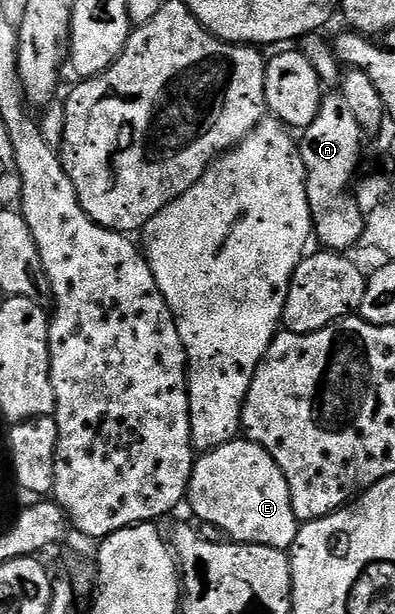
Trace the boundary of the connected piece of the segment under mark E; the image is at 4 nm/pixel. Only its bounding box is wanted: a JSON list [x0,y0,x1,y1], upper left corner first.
[187,440,299,551]

